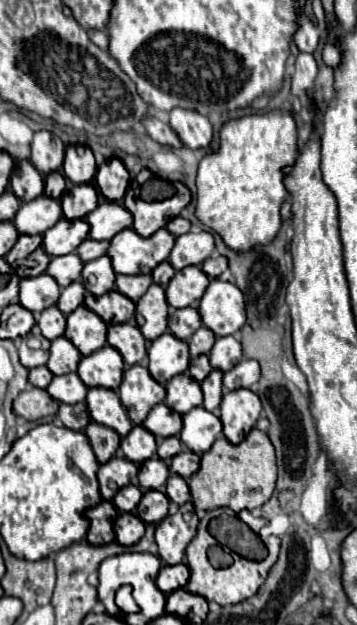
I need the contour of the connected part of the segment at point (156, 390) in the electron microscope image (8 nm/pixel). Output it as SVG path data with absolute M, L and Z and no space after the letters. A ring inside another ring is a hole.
M128 366L124 370L124 380L118 388L122 406L126 408L134 426L140 426L146 414L164 400L166 390L160 386L144 366Z

